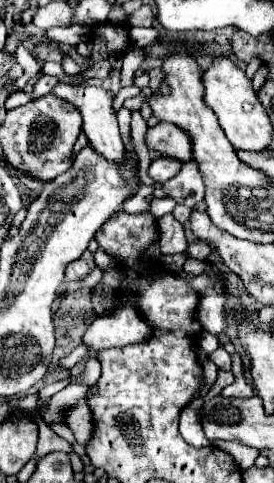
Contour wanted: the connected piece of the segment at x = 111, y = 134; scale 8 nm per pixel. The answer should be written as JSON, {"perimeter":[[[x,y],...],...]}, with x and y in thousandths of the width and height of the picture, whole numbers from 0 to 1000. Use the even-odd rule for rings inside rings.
{"perimeter":[[[208,174],[193,186],[215,203],[274,215],[303,240],[303,273],[318,277],[325,294],[339,298],[339,306],[354,315],[369,315],[383,323],[383,331],[405,331],[412,340],[427,340],[434,331],[449,331],[456,323],[456,302],[442,294],[434,282],[434,261],[427,261],[427,244],[412,236],[412,203],[391,186],[376,186],[369,178],[318,178],[318,174],[288,174],[288,178],[259,178],[259,174]]]}

